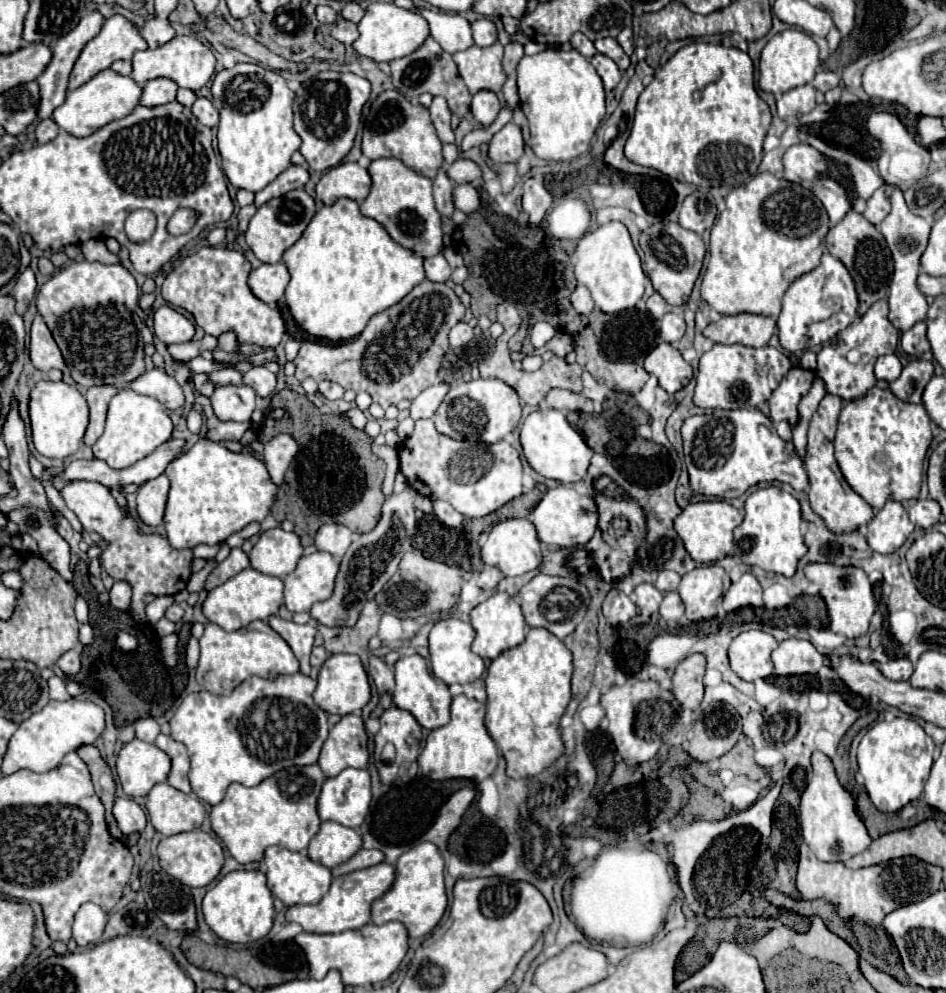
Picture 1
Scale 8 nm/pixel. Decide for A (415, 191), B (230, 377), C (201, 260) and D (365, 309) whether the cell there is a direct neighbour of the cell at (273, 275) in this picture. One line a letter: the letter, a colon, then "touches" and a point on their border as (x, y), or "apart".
A: apart
B: apart
C: touches (254, 294)
D: touches (289, 277)

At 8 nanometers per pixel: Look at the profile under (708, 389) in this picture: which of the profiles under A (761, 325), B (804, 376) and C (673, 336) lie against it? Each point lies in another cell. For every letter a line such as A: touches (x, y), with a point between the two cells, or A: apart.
A: touches (740, 344)
B: touches (778, 385)
C: apart

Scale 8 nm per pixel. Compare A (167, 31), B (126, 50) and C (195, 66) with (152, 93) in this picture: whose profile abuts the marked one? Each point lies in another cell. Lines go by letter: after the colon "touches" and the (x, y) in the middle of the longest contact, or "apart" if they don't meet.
A: apart
B: apart
C: touches (162, 77)

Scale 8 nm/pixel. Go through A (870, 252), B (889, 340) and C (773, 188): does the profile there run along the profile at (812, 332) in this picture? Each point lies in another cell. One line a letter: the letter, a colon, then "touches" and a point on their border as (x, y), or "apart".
A: touches (850, 276)
B: touches (836, 334)
C: touches (794, 280)

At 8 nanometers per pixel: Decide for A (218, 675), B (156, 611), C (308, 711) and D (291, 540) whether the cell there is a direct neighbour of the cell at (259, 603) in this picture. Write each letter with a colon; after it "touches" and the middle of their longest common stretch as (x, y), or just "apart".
A: touches (224, 629)
B: apart
C: apart
D: touches (264, 573)

